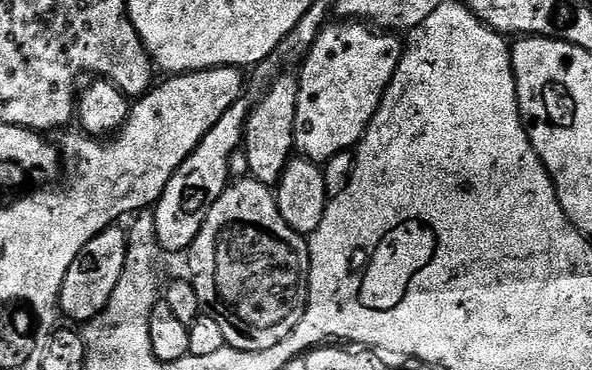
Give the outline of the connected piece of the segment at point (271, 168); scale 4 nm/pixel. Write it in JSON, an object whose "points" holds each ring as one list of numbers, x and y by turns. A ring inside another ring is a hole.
{"points":[[275,75,270,81,259,104,255,103,246,120,244,151,248,158,248,173,262,184,277,185,284,174,286,163,295,151,294,127,296,126,296,106,298,105,298,76]]}

